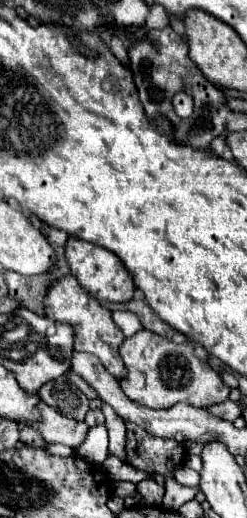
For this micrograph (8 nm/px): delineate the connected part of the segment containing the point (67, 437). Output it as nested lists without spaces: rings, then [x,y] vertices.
[[[40,403],[40,411],[42,411],[42,421],[38,425],[38,431],[48,443],[64,443],[70,447],[80,447],[84,443],[90,431],[90,427],[84,421],[78,423],[76,419],[64,417],[46,403]]]

